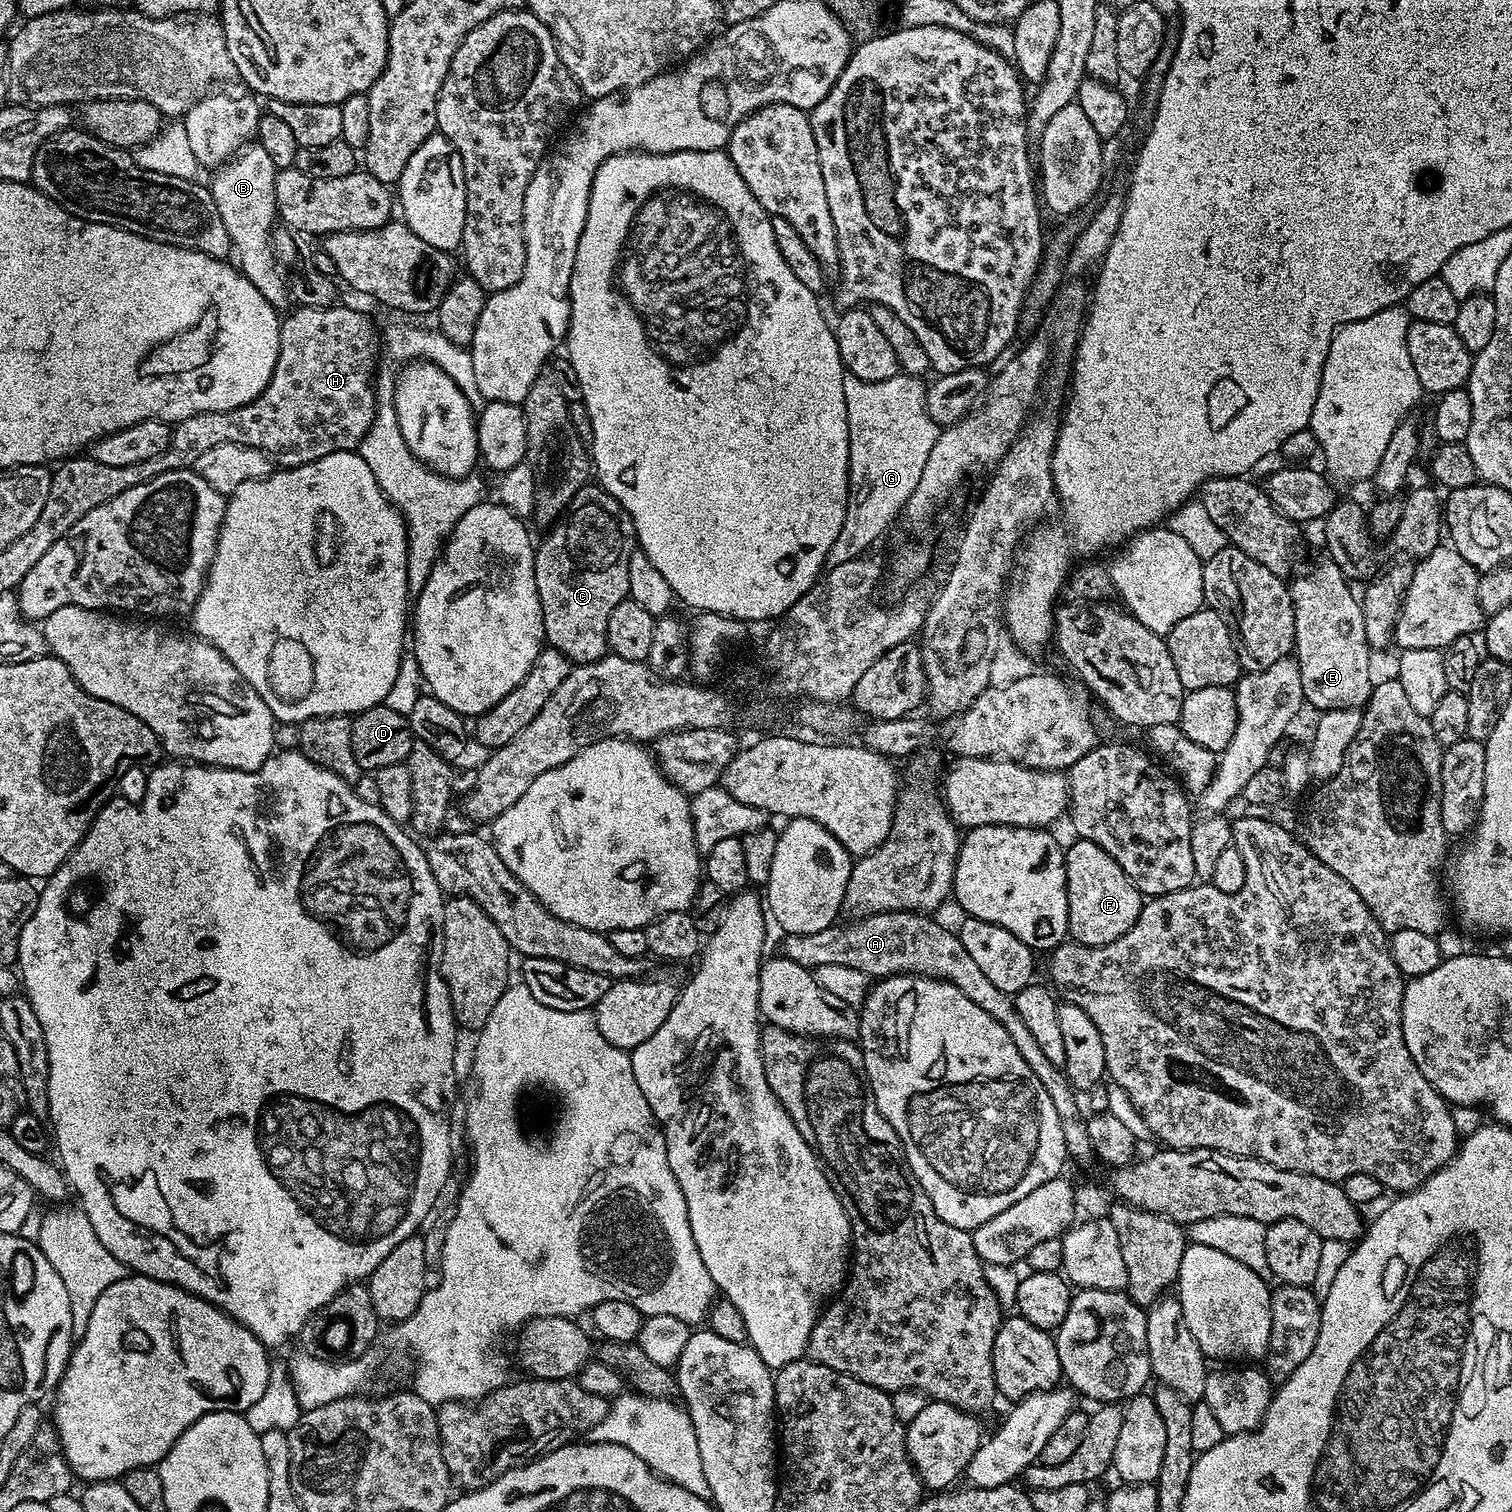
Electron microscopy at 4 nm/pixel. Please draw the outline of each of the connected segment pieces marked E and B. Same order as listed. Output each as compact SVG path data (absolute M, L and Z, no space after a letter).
M1321 558L1309 572L1291 581L1294 606L1294 659L1302 674L1305 705L1328 712L1331 708L1363 709L1372 697L1372 657L1363 622L1362 606L1352 593L1344 571L1332 560Z
M249 142L211 173L210 183L218 214L222 214L222 226L226 226L230 234L234 256L240 259L240 271L273 306L280 306L284 296L286 300L286 281L274 251L274 229L278 224L274 194L277 171L274 161L266 155L266 150L262 150L260 143Z

